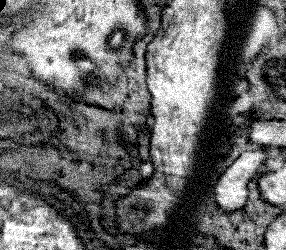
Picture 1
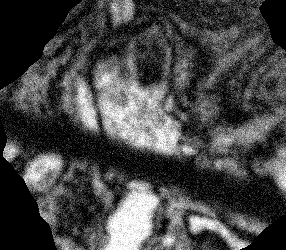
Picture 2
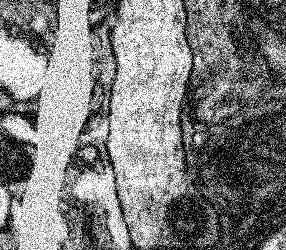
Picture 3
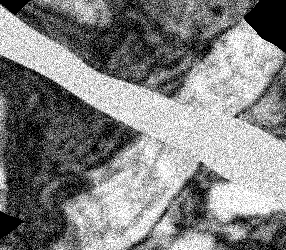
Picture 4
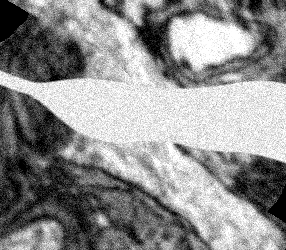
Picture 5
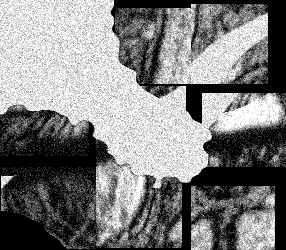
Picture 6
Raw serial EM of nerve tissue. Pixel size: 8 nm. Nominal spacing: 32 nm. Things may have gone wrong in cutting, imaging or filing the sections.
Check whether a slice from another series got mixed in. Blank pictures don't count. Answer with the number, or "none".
none

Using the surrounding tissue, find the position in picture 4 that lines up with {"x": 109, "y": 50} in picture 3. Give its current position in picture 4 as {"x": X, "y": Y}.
{"x": 251, "y": 106}

